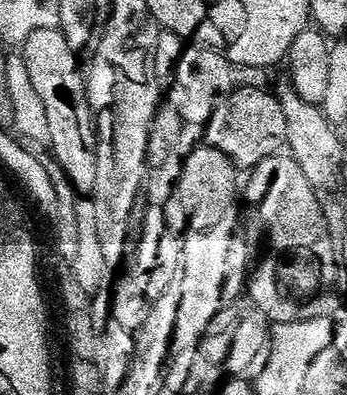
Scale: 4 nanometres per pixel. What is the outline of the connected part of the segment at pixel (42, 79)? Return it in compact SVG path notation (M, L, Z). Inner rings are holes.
M41 27L38 31L28 35L23 44L23 60L26 65L27 73L30 75L31 85L35 87L35 92L39 95L44 112L49 111L49 115L53 115L53 127L46 127L45 134L47 142L53 149L52 158L61 167L61 171L68 177L69 186L77 193L92 192L95 185L95 131L90 127L57 127L57 123L73 123L73 119L77 119L77 115L73 115L73 111L77 111L77 107L81 107L81 111L90 111L89 103L85 100L85 95L61 95L61 87L69 87L69 83L73 83L73 79L69 79L69 75L73 75L75 67L69 67L69 63L79 63L78 56L72 59L65 59L65 55L61 55L61 43L53 43L53 32L57 27Z

